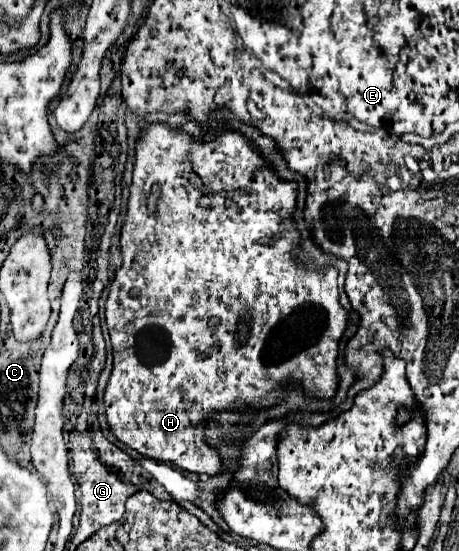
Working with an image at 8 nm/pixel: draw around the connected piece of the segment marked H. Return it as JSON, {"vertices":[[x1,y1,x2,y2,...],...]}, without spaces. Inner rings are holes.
{"vertices":[[162,122,150,124,140,132,134,154,128,210,120,230,120,248,124,260,114,274,114,280,110,284,110,294,106,300,106,324,114,350,114,368,104,392,104,410,110,432,122,444,126,444,128,448,136,450,146,458,174,464,186,472,216,476,222,474,222,460,218,452,208,446,206,438,200,438,200,426,198,426,206,424,212,412,224,412,224,410,244,412,248,408,254,410,270,408,278,404,276,400,282,400,282,396,286,396,286,392,282,390,288,386,290,380,302,384,308,398,332,400,336,396,338,344,348,326,350,314,346,308,342,308,338,300,338,284,336,284,338,268,326,266,322,270,310,270,308,262,306,260,298,262,298,256,294,254,294,248,300,246,300,232,296,224,290,224,290,216,294,214,296,208,296,196,298,196,298,184,280,180,276,172,272,172,266,158,256,148,252,148,250,140,242,132,222,130,210,142,194,138]]}

